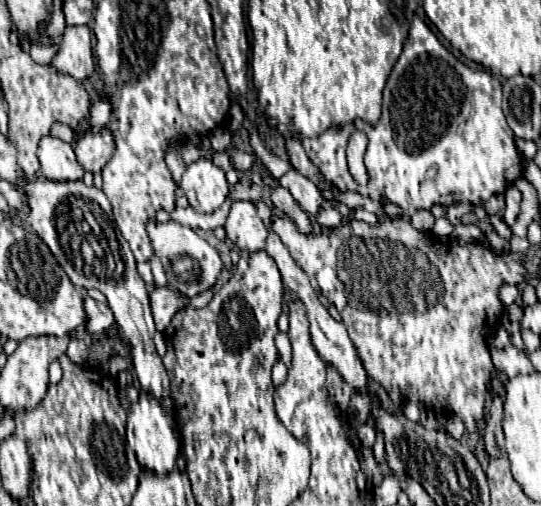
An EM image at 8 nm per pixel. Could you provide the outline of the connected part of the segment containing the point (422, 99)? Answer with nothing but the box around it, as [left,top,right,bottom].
[303,16,525,216]

